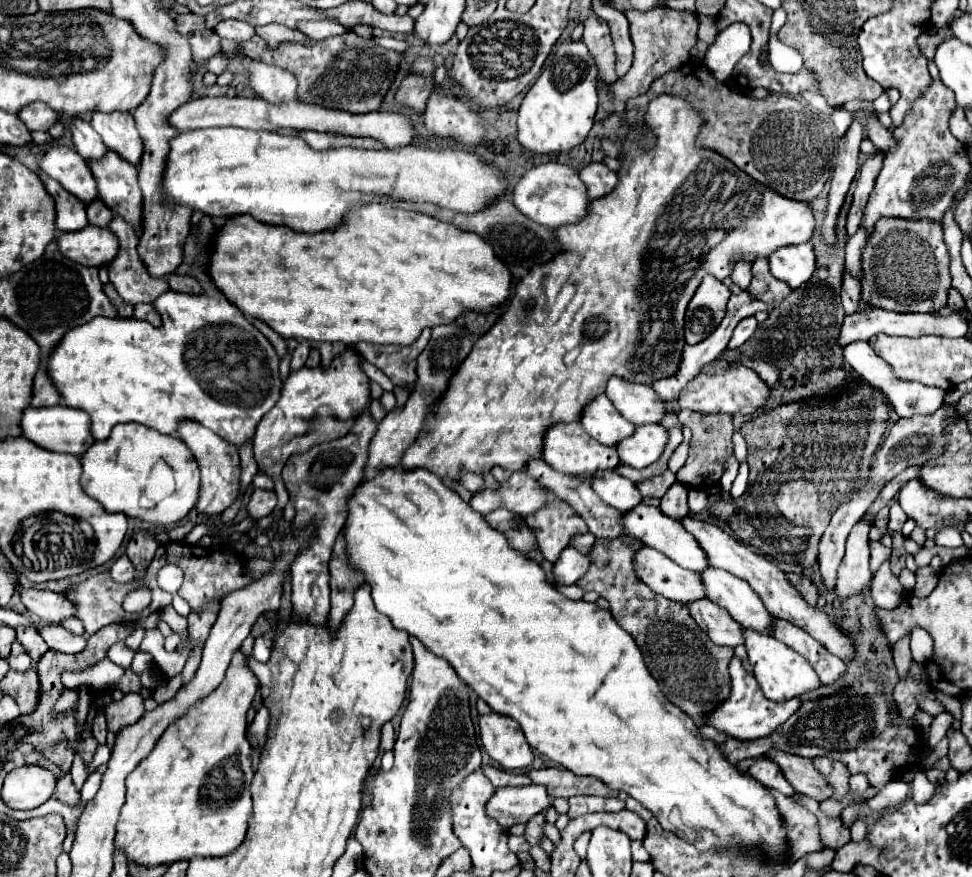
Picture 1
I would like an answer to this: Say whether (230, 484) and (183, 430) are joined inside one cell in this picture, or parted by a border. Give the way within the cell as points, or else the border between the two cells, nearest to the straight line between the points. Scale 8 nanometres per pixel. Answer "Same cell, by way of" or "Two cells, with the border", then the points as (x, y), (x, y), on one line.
Same cell, by way of (223, 484), (213, 472)

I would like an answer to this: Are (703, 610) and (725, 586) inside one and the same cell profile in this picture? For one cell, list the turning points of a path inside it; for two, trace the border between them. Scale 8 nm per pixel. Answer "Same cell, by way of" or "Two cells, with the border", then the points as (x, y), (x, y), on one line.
Two cells, with the border (707, 598), (716, 603), (716, 605), (727, 609), (729, 614), (740, 625), (743, 625), (745, 629)

